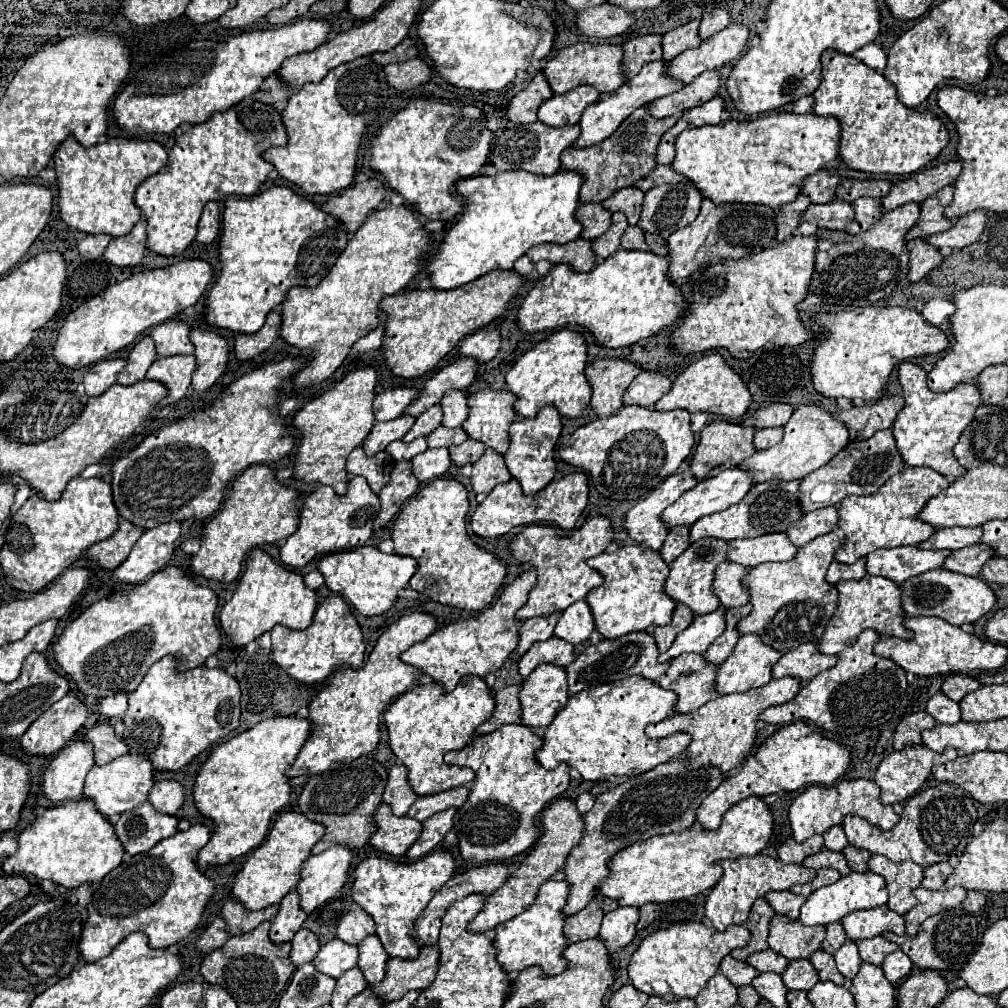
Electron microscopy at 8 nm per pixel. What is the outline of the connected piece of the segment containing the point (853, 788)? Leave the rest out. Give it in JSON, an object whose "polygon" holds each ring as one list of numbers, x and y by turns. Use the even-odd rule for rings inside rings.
{"polygon":[[842,780,834,786,808,786,802,794,796,796,796,800,790,806,790,826,792,836,796,842,804,842,806,838,814,834,824,834,828,828,842,824,846,814,856,814,864,820,868,820,874,826,880,826,882,830,890,830,898,822,898,814,892,810,892,806,884,806,880,802,880,788,872,780]]}

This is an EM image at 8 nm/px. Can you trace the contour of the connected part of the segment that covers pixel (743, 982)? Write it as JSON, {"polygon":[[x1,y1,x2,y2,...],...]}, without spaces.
{"polygon":[[724,956,724,960,720,962,720,972,734,984,734,986,748,986,752,984,752,980,758,976,758,970,748,966,746,962,740,962,732,956]]}

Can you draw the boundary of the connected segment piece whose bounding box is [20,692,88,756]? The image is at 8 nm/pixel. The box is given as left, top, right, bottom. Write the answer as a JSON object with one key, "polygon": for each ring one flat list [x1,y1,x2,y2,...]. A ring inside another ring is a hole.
{"polygon":[[70,692,32,722,20,744,28,754,56,754,86,724,86,720,88,706,76,692]]}

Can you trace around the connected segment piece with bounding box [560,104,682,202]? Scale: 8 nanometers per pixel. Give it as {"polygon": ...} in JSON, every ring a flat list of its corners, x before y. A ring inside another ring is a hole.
{"polygon":[[646,104,646,106,640,106,632,116,628,116,628,120,624,120,622,124,620,124,620,128,608,138,608,140,602,140,600,144,594,144,592,148,566,148,564,152,562,152,562,156,560,156,560,160,562,160,562,168,566,168,566,170,576,170,576,172,580,172,582,176,584,176,584,184,582,184,582,190,580,190,580,200,582,202,604,202,608,196,612,196,616,190,620,190,620,188,626,188,626,186,634,186,640,178,644,178,646,174,650,174,658,164,656,164,656,148,658,148,658,142,660,142,660,138,662,138,662,134,666,132,666,130,670,130,676,122,678,122,678,116,682,116,682,112,680,114,676,114,676,116,666,116,666,118,656,118,656,116,652,116,650,114,650,106]]}

